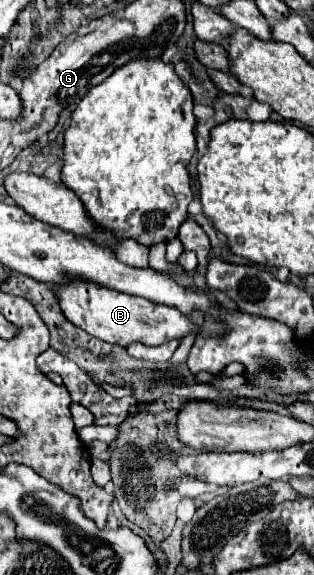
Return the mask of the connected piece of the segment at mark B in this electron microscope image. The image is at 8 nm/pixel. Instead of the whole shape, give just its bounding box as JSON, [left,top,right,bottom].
[55,282,199,346]

